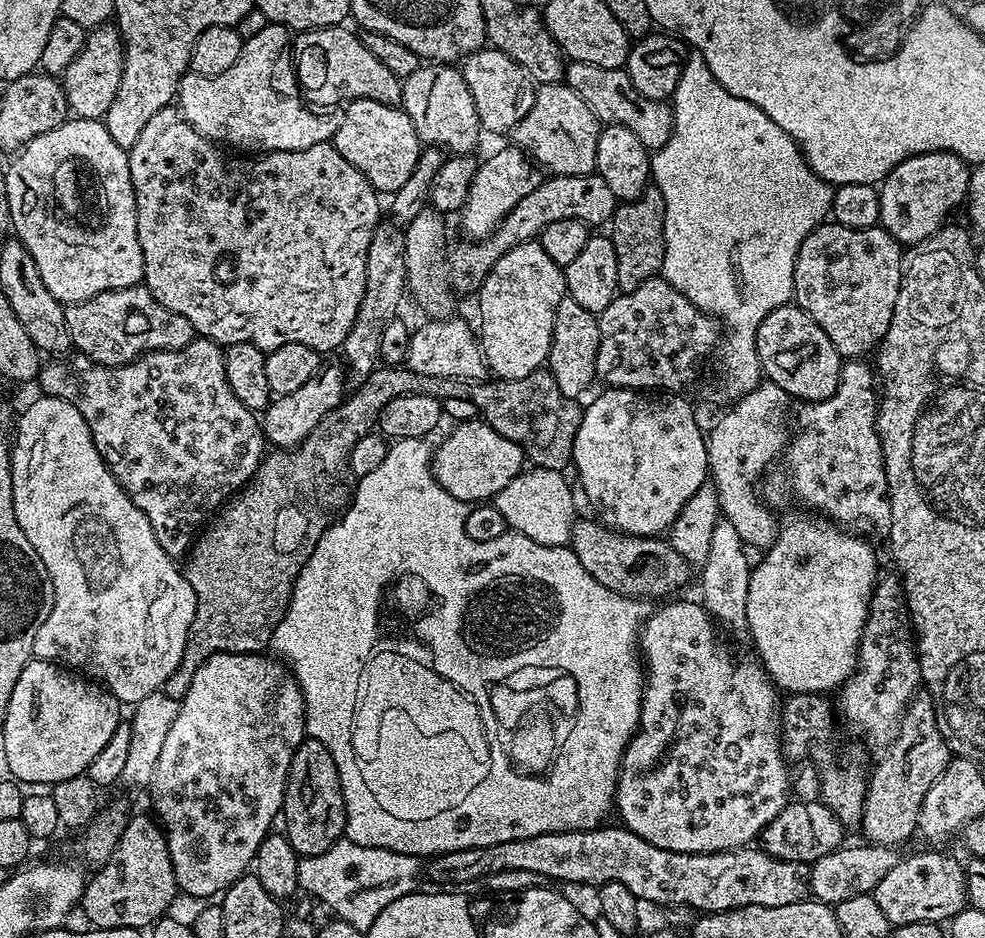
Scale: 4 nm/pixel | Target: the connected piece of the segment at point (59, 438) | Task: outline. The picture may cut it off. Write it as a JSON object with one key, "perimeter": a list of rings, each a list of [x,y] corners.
{"perimeter":[[[40,394],[37,397],[21,416],[19,413],[14,424],[14,443],[11,445],[14,518],[18,518],[22,534],[30,538],[30,546],[38,550],[38,558],[42,558],[42,566],[46,566],[50,582],[54,586],[54,610],[50,610],[50,618],[42,622],[42,630],[38,630],[34,638],[32,655],[38,660],[50,660],[61,666],[67,666],[106,686],[121,705],[135,706],[142,698],[161,691],[165,682],[180,668],[182,654],[188,645],[188,631],[194,622],[196,595],[190,582],[184,577],[181,565],[173,557],[168,556],[166,550],[162,550],[162,546],[158,546],[158,538],[154,534],[154,526],[150,526],[150,518],[146,518],[146,514],[142,514],[142,510],[134,506],[124,487],[116,481],[114,474],[104,464],[102,454],[98,454],[94,446],[90,426],[86,426],[86,418],[82,418],[76,407],[60,396]]]}

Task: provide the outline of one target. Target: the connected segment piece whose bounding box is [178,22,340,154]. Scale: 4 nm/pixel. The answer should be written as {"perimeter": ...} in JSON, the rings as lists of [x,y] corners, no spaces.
{"perimeter":[[[271,22],[259,34],[254,34],[254,38],[244,41],[238,62],[234,62],[234,66],[230,66],[226,74],[200,76],[197,72],[189,71],[184,75],[180,79],[178,107],[190,126],[197,128],[207,140],[215,140],[224,146],[233,144],[236,148],[245,148],[252,152],[248,154],[306,150],[310,146],[327,144],[335,137],[340,125],[335,115],[319,116],[316,113],[319,111],[313,110],[306,103],[300,82],[296,78],[294,40],[290,30],[285,24]]]}

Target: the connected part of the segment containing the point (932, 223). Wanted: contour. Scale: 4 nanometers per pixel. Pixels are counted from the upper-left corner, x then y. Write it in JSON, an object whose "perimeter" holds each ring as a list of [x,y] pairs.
{"perimeter":[[[923,152],[906,158],[879,185],[879,227],[893,236],[901,246],[911,246],[930,238],[949,223],[952,211],[967,198],[969,165],[953,152]]]}

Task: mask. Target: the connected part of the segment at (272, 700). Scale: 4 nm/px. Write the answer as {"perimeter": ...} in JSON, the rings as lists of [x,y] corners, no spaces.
{"perimeter":[[[219,652],[214,654],[206,662],[202,662],[202,666],[198,666],[198,670],[194,674],[194,678],[190,682],[190,690],[186,690],[183,700],[179,701],[180,709],[174,718],[172,727],[166,735],[166,742],[163,743],[162,754],[158,757],[158,762],[154,768],[152,783],[150,785],[150,792],[152,792],[152,808],[155,819],[158,821],[161,828],[164,830],[164,837],[168,843],[170,850],[170,862],[174,866],[174,878],[176,879],[176,887],[181,893],[184,892],[188,896],[208,896],[204,898],[216,898],[227,890],[229,886],[236,881],[240,876],[245,875],[251,869],[252,859],[256,856],[258,846],[264,841],[267,836],[273,831],[272,823],[277,823],[278,817],[281,815],[284,806],[284,791],[288,785],[288,771],[290,770],[290,762],[294,758],[294,754],[298,750],[298,746],[306,739],[304,731],[304,691],[300,689],[300,684],[296,681],[296,674],[292,671],[291,667],[283,659],[277,658],[272,654],[261,654],[258,652]]]}

